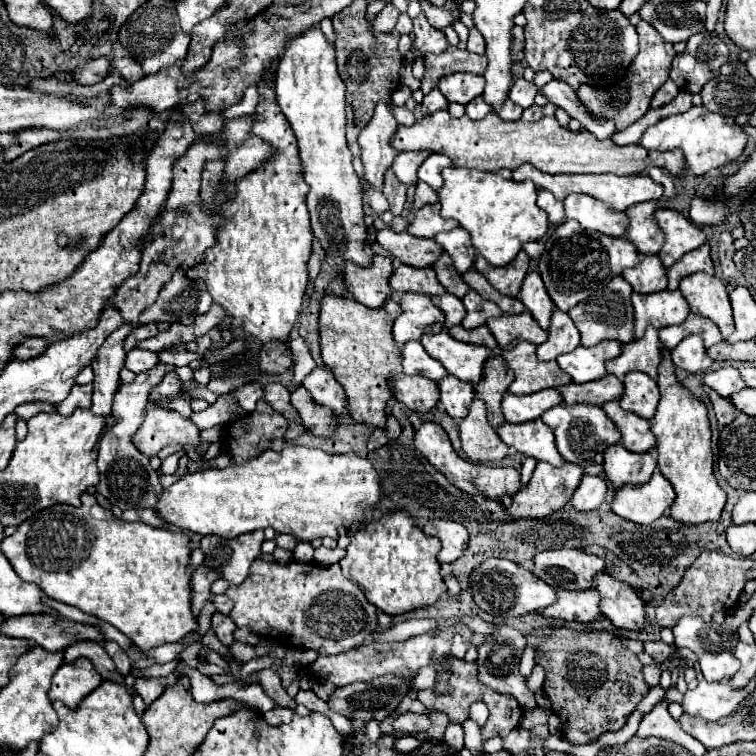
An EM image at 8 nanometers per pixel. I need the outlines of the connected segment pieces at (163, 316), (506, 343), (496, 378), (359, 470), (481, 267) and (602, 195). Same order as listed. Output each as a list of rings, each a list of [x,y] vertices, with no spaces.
[[[177,269],[173,279],[163,285],[159,297],[139,317],[139,325],[145,323],[193,323],[195,317],[205,315],[213,299],[199,279],[189,279],[183,269]]]
[[[527,311],[519,315],[501,315],[487,319],[487,327],[495,335],[501,349],[515,347],[519,341],[531,341],[535,345],[547,341],[547,331],[543,331]]]
[[[491,357],[485,363],[485,375],[483,381],[475,385],[475,393],[479,399],[487,403],[487,419],[497,429],[505,423],[505,417],[501,413],[501,399],[507,393],[511,385],[511,369],[507,371],[507,363],[503,357]]]
[[[287,443],[281,453],[267,449],[257,459],[245,465],[229,465],[225,469],[205,469],[195,473],[185,473],[179,481],[163,489],[157,503],[157,515],[179,531],[191,531],[197,535],[219,535],[223,539],[233,539],[241,533],[251,533],[257,529],[273,527],[277,533],[291,533],[297,541],[313,541],[317,537],[337,539],[337,527],[353,527],[367,519],[367,511],[375,507],[381,499],[379,475],[367,459],[355,453],[329,455],[321,449],[299,447]]]
[[[519,251],[517,259],[505,267],[493,267],[489,265],[481,255],[475,261],[475,269],[491,283],[491,287],[495,287],[499,293],[509,295],[509,297],[517,297],[521,283],[529,271],[529,255],[525,251]]]
[[[523,163],[521,167],[517,167],[513,171],[513,179],[515,181],[531,179],[537,189],[551,191],[555,195],[555,199],[559,199],[559,201],[563,201],[569,193],[585,193],[585,195],[591,195],[591,197],[607,203],[615,211],[625,211],[627,207],[631,207],[635,203],[659,199],[663,195],[663,185],[655,183],[649,175],[631,175],[631,177],[619,177],[615,173],[603,173],[603,175],[549,175],[549,173],[541,173],[539,169],[531,167],[529,163]]]

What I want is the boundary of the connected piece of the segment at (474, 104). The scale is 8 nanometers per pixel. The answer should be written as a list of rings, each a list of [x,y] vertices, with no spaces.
[[[481,95],[475,97],[471,103],[467,103],[465,107],[467,107],[467,115],[469,115],[471,119],[483,119],[483,117],[491,111],[491,107],[483,101]]]

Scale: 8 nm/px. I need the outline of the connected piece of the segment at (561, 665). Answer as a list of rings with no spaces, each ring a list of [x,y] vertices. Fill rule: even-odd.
[[[557,627],[551,637],[529,633],[527,643],[535,651],[535,663],[545,669],[543,691],[547,691],[553,713],[561,721],[563,737],[572,744],[584,745],[597,740],[605,731],[621,729],[625,717],[635,711],[637,703],[641,703],[649,691],[637,655],[611,631],[575,631]],[[625,685],[631,687],[627,695],[621,693]]]

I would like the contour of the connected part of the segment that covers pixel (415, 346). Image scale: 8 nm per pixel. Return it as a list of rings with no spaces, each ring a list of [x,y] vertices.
[[[409,341],[403,345],[403,373],[423,375],[427,379],[439,381],[447,375],[447,369],[437,359],[433,359],[419,341]]]

